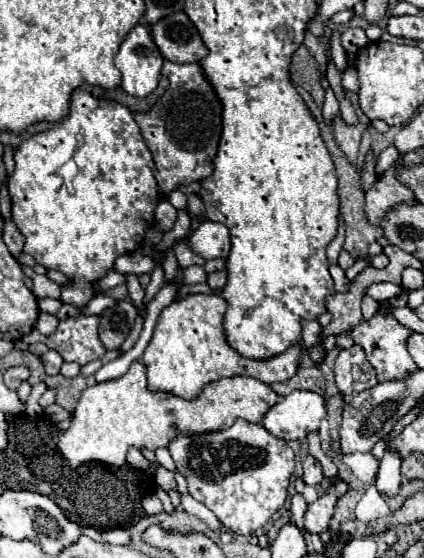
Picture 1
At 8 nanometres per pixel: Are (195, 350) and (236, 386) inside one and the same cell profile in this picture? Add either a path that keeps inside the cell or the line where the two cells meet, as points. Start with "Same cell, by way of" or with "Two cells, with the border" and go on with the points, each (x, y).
Two cells, with the border (159, 391), (172, 393), (189, 402), (197, 399), (209, 383), (214, 383), (224, 378), (246, 375), (270, 385)

